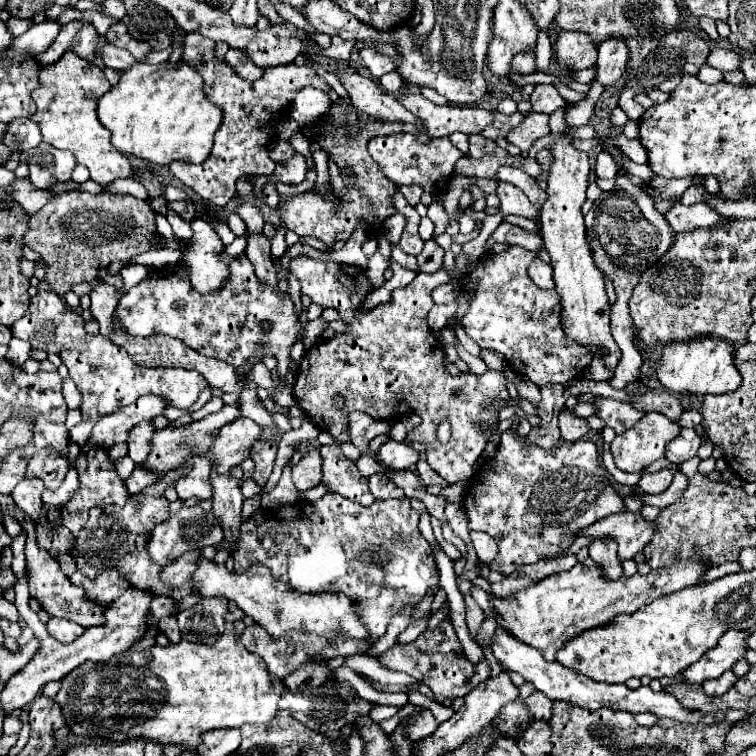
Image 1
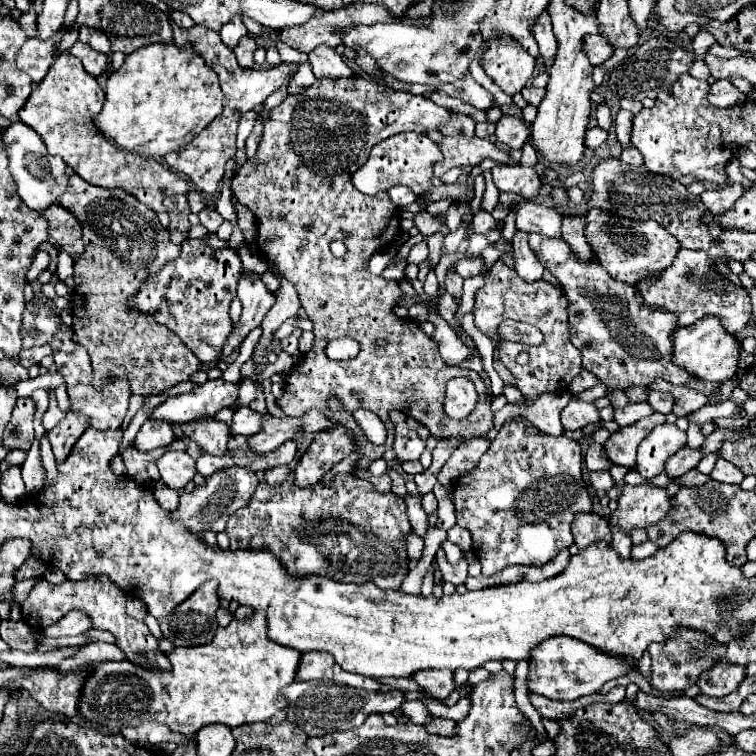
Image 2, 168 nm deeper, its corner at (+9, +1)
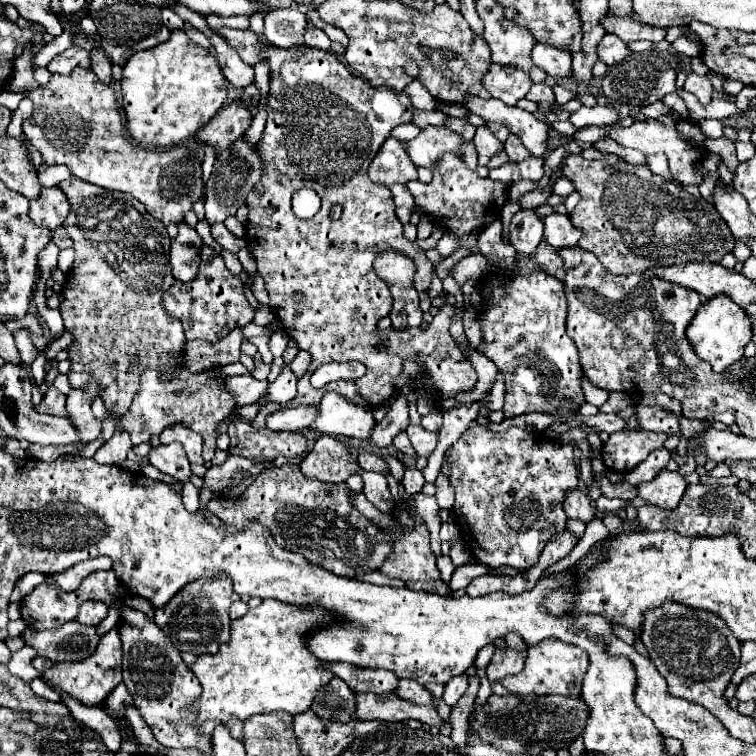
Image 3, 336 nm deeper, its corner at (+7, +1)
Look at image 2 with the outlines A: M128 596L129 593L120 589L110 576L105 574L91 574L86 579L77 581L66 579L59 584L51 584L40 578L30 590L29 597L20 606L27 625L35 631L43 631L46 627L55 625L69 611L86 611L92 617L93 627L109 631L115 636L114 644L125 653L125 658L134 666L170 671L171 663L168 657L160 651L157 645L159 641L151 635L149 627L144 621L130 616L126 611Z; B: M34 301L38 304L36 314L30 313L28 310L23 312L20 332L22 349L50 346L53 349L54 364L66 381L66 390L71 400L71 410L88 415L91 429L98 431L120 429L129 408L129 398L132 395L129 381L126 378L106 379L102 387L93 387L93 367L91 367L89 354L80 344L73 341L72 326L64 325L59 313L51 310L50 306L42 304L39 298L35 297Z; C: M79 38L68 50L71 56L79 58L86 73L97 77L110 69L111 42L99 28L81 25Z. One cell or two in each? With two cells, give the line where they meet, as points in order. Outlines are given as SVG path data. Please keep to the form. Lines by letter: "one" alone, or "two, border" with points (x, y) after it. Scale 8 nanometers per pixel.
A: one
B: one
C: two, border (78, 40), (86, 42), (94, 50), (105, 52), (109, 56)

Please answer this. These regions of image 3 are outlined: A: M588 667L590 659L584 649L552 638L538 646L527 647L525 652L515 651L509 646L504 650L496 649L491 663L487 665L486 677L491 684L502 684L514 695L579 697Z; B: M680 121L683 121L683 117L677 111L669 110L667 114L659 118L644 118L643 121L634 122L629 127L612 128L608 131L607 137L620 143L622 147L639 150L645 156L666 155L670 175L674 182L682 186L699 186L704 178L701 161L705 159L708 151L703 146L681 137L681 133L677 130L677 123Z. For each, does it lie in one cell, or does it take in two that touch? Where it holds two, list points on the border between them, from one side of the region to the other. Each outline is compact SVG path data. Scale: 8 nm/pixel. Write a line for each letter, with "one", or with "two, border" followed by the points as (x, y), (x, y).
A: two, border (525, 651), (523, 668), (515, 674), (505, 676), (500, 683)
B: one

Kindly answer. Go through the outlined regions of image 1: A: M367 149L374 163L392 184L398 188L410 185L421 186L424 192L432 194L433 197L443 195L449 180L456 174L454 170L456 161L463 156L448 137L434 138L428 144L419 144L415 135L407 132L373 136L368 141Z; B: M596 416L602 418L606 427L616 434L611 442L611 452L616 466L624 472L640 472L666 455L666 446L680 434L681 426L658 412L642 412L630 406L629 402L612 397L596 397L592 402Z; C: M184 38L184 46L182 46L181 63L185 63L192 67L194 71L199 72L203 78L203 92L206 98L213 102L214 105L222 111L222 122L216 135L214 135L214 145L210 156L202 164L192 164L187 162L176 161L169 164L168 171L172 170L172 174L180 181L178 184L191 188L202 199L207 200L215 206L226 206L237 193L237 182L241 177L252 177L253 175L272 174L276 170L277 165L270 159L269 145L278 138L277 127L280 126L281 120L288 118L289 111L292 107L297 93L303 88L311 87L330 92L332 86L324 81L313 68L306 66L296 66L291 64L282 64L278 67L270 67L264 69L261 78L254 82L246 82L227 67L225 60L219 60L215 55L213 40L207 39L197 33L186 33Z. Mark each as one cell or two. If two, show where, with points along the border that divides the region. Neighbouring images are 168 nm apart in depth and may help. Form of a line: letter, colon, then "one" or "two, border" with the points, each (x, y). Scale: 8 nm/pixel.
A: one
B: two, border (644, 412), (630, 427), (616, 435)
C: one

